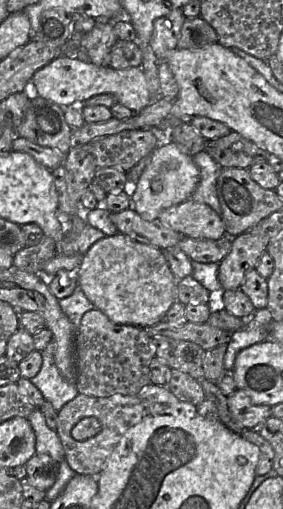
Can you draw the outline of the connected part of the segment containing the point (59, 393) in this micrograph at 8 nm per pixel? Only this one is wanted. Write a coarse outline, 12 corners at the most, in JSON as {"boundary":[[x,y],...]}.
{"boundary":[[55,343],[41,351],[31,382],[59,411],[79,395],[55,364]]}

